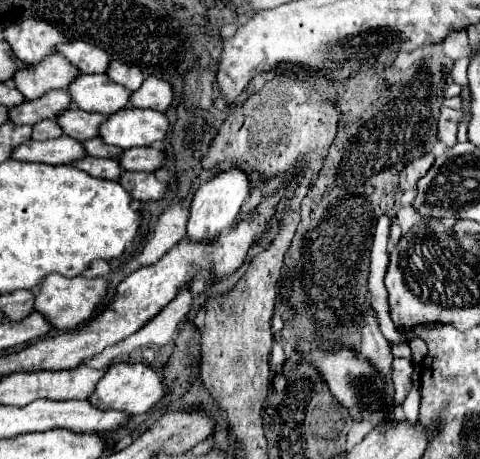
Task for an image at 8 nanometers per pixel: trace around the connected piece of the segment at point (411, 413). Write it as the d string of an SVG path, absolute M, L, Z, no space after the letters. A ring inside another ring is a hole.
M416 381L416 383L412 383L412 389L410 389L410 393L406 395L406 399L402 403L406 421L410 421L410 423L418 421L420 399L422 399L422 395L420 395L420 381Z

